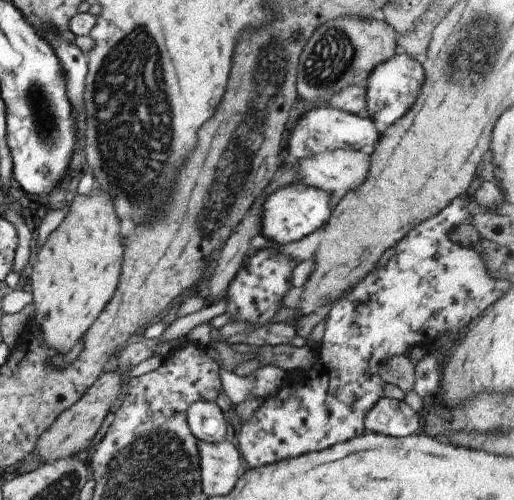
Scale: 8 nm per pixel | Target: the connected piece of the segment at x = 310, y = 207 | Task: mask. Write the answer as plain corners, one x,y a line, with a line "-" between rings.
292,183
279,187
263,203
263,215
260,215
263,235
271,244
282,246
313,233
328,222
331,215
329,197
330,193
305,184

